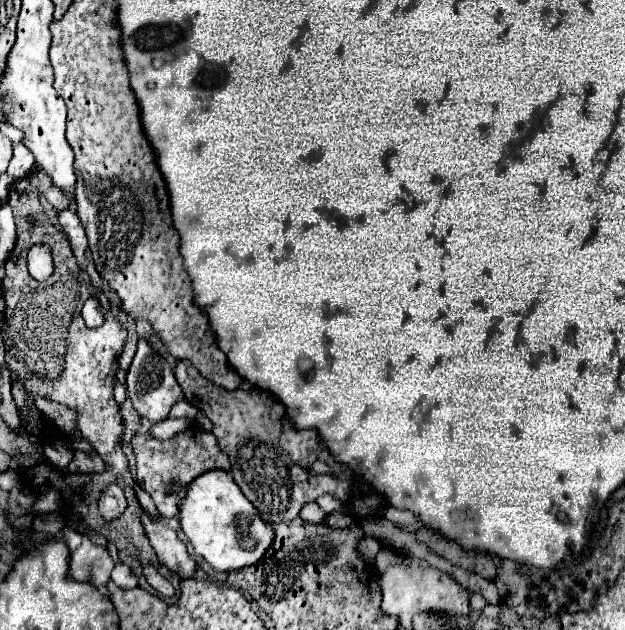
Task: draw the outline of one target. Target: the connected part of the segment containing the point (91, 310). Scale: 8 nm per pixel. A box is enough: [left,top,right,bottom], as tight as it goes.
[82,298,104,328]

